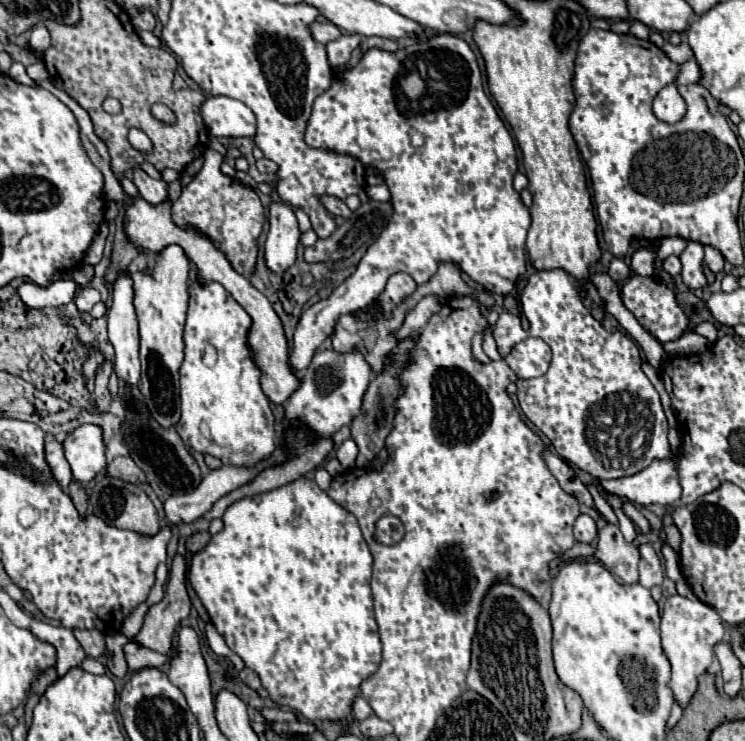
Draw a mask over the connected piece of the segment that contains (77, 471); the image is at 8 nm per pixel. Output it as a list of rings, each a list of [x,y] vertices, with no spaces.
[[[94,423],[80,425],[64,441],[64,455],[72,467],[72,477],[88,483],[106,469],[106,443],[102,427]]]

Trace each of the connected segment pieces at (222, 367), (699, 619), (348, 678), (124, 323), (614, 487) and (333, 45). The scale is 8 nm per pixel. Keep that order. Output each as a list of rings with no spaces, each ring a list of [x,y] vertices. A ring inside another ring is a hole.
[[[192,281],[188,293],[186,357],[180,367],[182,417],[176,431],[188,447],[214,455],[222,465],[252,467],[274,453],[274,425],[268,419],[270,401],[260,387],[260,371],[246,347],[250,315],[230,299],[230,293],[220,283],[202,287],[198,281]],[[208,351],[216,355],[214,363],[206,361]]]
[[[682,595],[668,597],[664,611],[662,611],[662,651],[668,657],[672,665],[672,677],[668,681],[668,687],[674,695],[674,701],[686,709],[692,701],[694,693],[698,691],[698,679],[700,675],[710,667],[712,663],[712,649],[718,641],[724,641],[726,637],[726,625],[722,617],[708,607],[702,601],[690,601]]]
[[[300,477],[292,483],[286,483],[278,489],[244,497],[228,507],[224,513],[224,531],[212,535],[210,543],[204,547],[204,551],[196,553],[192,557],[188,581],[194,587],[196,595],[208,609],[208,615],[218,629],[218,633],[224,637],[226,645],[242,657],[246,667],[254,669],[260,675],[262,687],[268,689],[270,697],[278,705],[288,705],[298,709],[306,719],[310,721],[322,721],[322,719],[346,719],[352,707],[354,697],[358,695],[358,685],[372,675],[382,659],[382,643],[378,637],[378,627],[374,621],[374,609],[372,609],[372,591],[370,591],[370,577],[372,577],[372,555],[370,549],[362,537],[362,531],[356,523],[356,517],[350,511],[344,511],[340,505],[336,505],[326,491],[322,491],[318,485],[314,485],[312,479]]]
[[[118,277],[114,281],[114,295],[108,311],[108,337],[114,345],[114,371],[128,385],[140,385],[140,341],[138,321],[132,305],[132,281]]]
[[[670,459],[664,461],[652,461],[650,467],[646,467],[644,471],[632,475],[632,477],[622,477],[622,479],[612,479],[612,481],[598,481],[602,485],[604,491],[614,493],[622,499],[628,499],[630,503],[638,503],[638,505],[650,505],[650,503],[658,503],[658,505],[674,505],[680,499],[680,483],[676,479],[676,463]]]
[[[340,35],[338,39],[330,41],[326,47],[328,47],[328,61],[330,65],[336,69],[336,67],[344,67],[352,55],[352,51],[358,47],[360,43],[360,35]]]

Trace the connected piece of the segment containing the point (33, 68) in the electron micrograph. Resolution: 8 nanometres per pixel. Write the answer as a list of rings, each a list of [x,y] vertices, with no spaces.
[[[36,61],[34,65],[28,65],[28,67],[26,67],[26,71],[28,71],[28,75],[30,75],[34,81],[48,79],[48,71],[46,71],[44,63],[40,63],[40,61]]]

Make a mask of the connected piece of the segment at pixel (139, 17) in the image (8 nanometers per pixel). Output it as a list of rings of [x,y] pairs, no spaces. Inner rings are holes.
[[[142,9],[132,17],[132,25],[136,31],[152,31],[156,25],[156,17],[150,9]]]

